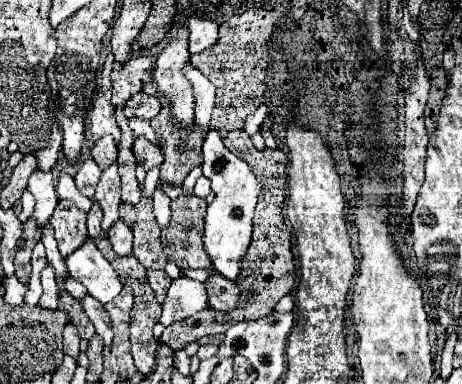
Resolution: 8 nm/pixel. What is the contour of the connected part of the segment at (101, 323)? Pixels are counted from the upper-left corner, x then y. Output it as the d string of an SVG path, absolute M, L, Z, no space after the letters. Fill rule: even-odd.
M85 305L85 311L89 313L91 323L95 325L97 335L103 337L105 347L111 347L111 343L113 343L113 329L111 329L111 321L109 321L109 317L101 311L101 307L95 307L95 305L91 305L91 307Z

